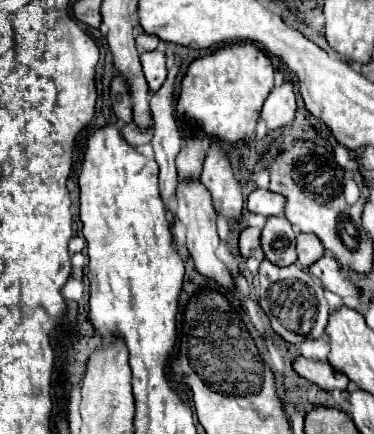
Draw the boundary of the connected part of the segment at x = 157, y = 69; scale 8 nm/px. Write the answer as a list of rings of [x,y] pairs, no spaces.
[[[154,50],[154,52],[144,52],[140,60],[144,66],[144,76],[148,80],[148,86],[152,92],[156,92],[166,80],[166,56],[164,52]]]

